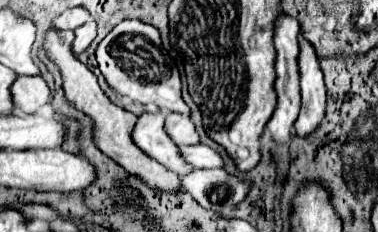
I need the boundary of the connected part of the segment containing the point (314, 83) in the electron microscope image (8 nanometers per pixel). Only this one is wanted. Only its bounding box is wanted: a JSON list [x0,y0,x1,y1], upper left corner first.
[296,39,326,135]

